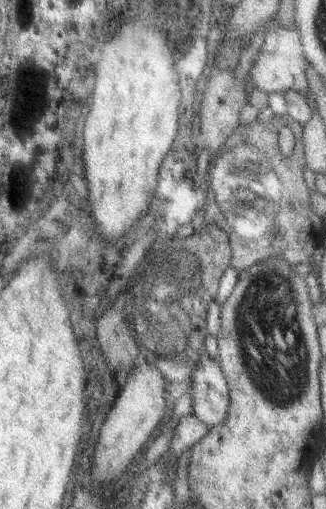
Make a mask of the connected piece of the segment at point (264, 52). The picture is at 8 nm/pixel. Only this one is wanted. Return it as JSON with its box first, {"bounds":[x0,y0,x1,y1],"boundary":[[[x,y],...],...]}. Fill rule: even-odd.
{"bounds":[245,25,308,95],"boundary":[[[290,25],[290,27],[271,26],[265,30],[261,47],[253,59],[253,64],[248,70],[245,80],[249,88],[255,88],[267,95],[285,93],[289,90],[308,95],[304,74],[305,66],[307,63],[304,60],[299,34],[297,34],[294,25]]]}

